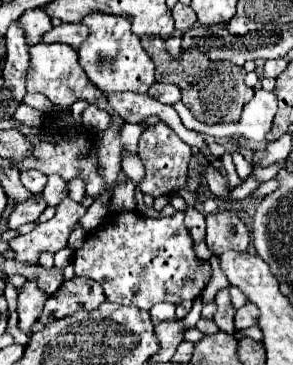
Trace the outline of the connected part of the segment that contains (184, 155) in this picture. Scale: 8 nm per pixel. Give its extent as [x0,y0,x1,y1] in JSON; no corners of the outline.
[138,122,192,198]

